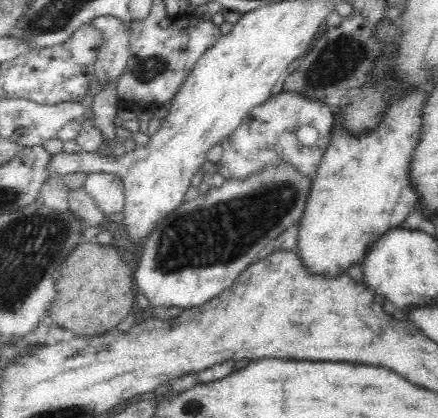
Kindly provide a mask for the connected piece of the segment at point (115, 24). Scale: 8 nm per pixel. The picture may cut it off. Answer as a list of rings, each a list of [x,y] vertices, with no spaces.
[[[98,16],[91,21],[91,27],[101,33],[102,43],[98,50],[97,60],[95,61],[95,76],[99,79],[99,87],[106,81],[118,81],[118,75],[122,76],[124,67],[128,63],[129,55],[129,29],[122,20],[116,16]]]

